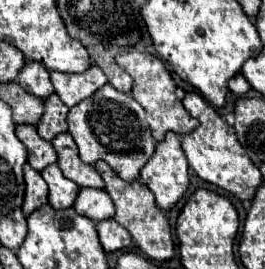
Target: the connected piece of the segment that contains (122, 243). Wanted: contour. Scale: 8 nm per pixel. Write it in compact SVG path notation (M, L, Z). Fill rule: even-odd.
M113 219L97 223L97 231L99 231L101 245L103 245L103 249L107 253L125 251L125 249L129 249L133 245L131 233L125 227L121 227L117 221L113 221Z

